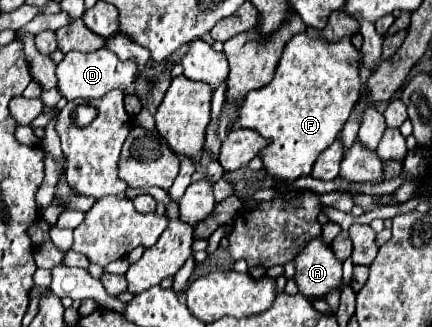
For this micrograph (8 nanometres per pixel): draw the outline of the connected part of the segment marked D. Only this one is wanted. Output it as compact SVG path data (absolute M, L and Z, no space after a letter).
M101 48L97 52L69 52L57 64L57 88L59 88L61 96L65 96L67 100L75 100L75 98L91 100L91 98L101 98L115 88L129 92L135 82L135 74L137 74L135 60L121 62L107 48Z

